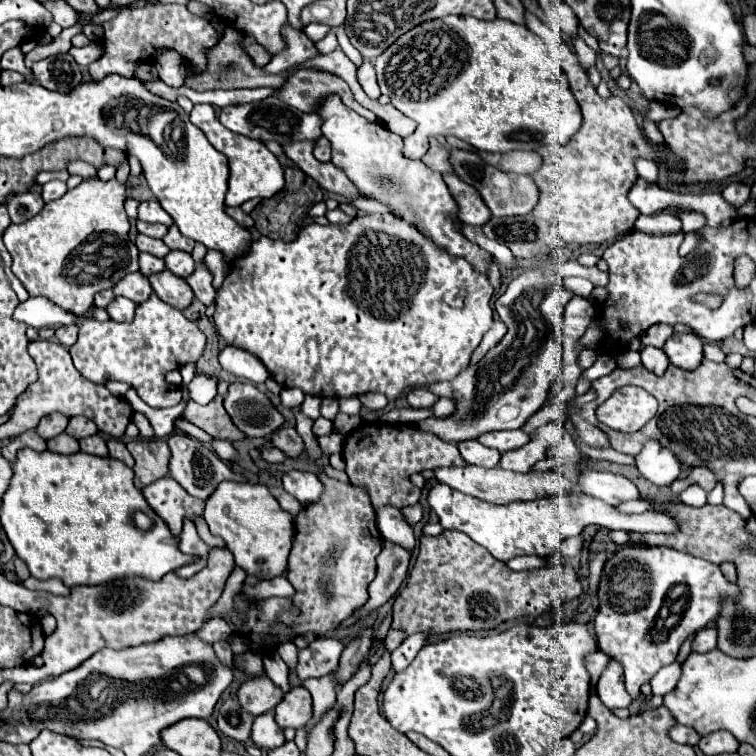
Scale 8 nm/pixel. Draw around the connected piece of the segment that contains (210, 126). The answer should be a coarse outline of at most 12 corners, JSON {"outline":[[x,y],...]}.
{"outline":[[211,104],[191,122],[229,158],[227,206],[271,198],[285,184],[279,160],[229,132]]}

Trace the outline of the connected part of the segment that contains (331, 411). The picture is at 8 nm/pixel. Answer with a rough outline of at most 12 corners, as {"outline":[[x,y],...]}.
{"outline":[[322,398],[321,416],[334,420],[339,412],[336,398]]}

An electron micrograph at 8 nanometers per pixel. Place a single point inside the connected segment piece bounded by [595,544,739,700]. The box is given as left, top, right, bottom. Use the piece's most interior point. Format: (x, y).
(650, 599)

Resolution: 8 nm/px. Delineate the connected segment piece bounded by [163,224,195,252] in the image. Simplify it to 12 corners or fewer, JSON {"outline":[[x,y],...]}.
{"outline":[[175,224],[163,236],[171,250],[191,252],[193,240],[181,236]]}

